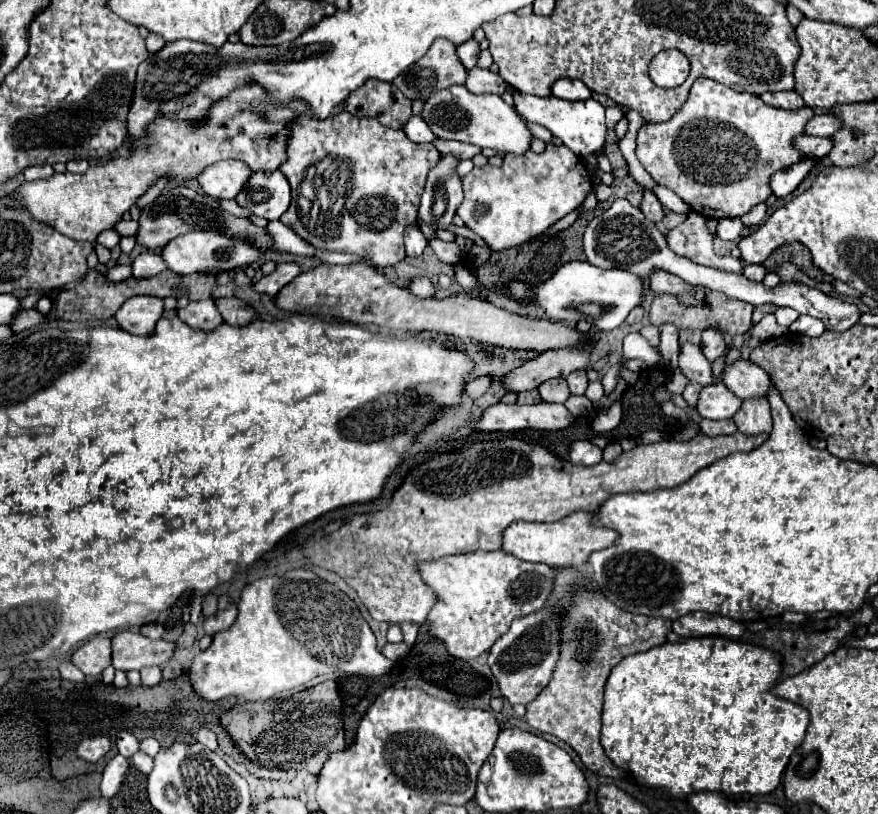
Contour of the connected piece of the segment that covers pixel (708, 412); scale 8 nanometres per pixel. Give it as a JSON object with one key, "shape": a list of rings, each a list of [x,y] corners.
{"shape":[[[719,382],[719,384],[705,386],[701,390],[701,396],[697,402],[697,412],[709,420],[725,420],[725,418],[733,418],[733,414],[739,410],[739,406],[741,406],[741,398],[735,398],[735,394],[731,394]]]}

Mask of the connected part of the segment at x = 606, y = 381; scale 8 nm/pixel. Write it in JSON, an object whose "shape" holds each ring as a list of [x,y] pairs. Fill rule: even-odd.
{"shape":[[[619,363],[611,366],[602,378],[601,383],[603,385],[605,394],[609,394],[615,388],[616,380],[619,375],[619,369],[621,368],[622,367]]]}

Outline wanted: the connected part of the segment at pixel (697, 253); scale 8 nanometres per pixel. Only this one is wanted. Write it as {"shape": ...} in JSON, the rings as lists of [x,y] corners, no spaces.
{"shape":[[[693,210],[689,212],[687,220],[673,228],[667,234],[669,248],[683,258],[689,258],[697,264],[703,266],[721,266],[725,270],[733,272],[743,272],[743,266],[731,266],[731,258],[721,258],[715,256],[713,252],[713,234],[707,226],[707,220],[701,214],[695,214]]]}

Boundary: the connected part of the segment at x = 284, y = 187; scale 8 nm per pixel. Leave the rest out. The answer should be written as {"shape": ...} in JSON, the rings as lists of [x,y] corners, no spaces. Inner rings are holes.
{"shape":[[[281,170],[255,172],[237,194],[235,202],[241,208],[251,210],[253,216],[261,216],[265,220],[279,220],[291,202],[289,182]]]}

